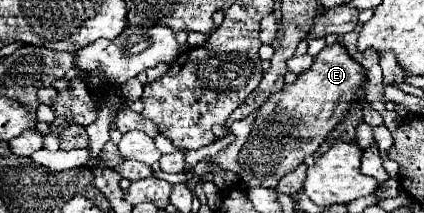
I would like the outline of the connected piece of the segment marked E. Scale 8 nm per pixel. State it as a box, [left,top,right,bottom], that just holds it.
[238,43,364,189]

